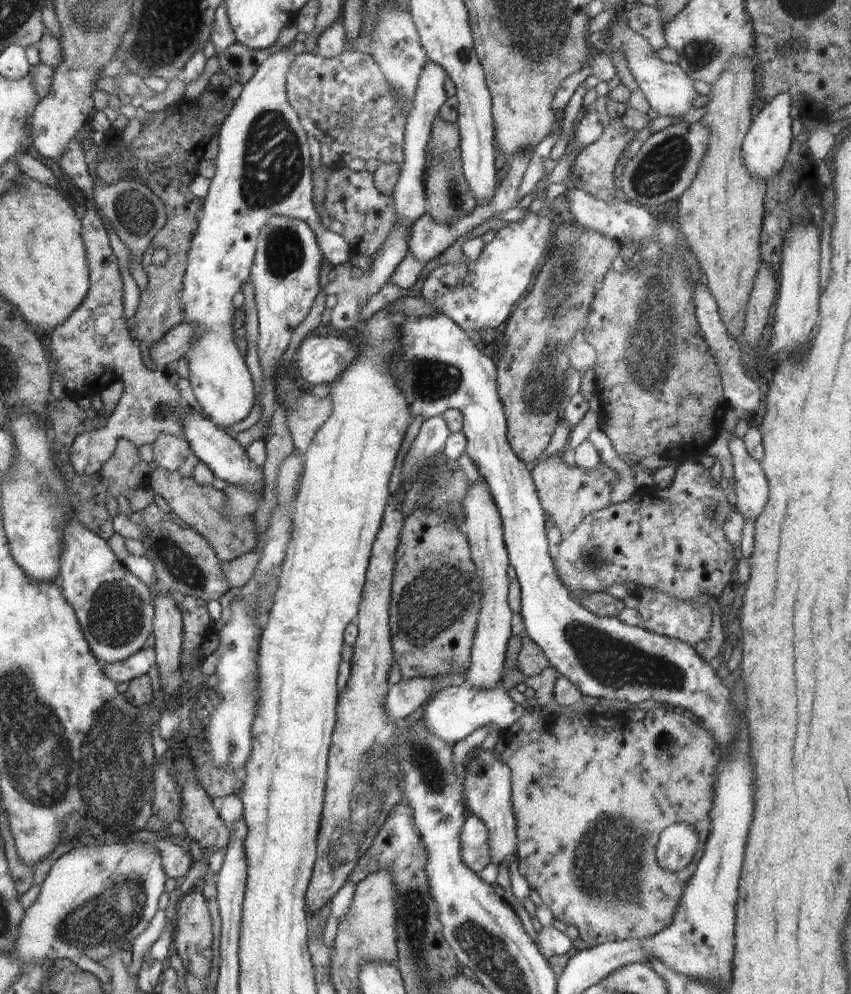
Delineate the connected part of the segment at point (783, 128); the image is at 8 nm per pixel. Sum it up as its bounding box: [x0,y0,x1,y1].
[742,92,795,180]

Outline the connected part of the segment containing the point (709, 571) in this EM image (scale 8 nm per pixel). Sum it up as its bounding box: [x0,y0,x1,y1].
[552,461,738,602]

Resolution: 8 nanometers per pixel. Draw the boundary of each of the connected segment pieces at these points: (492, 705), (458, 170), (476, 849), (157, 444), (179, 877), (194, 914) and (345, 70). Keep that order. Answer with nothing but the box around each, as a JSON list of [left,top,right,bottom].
[[422,684,527,746],[426,116,478,222],[460,813,492,874],[151,434,191,472],[151,836,193,882],[174,887,212,978],[286,49,412,169]]

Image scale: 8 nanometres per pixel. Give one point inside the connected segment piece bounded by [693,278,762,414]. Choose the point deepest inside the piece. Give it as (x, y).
(742, 393)

